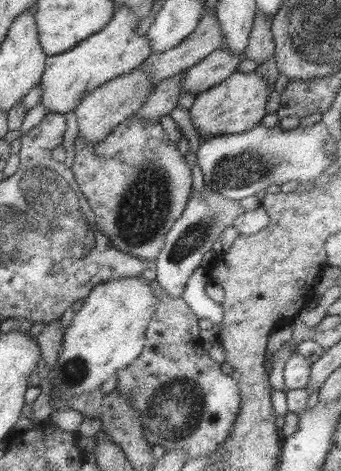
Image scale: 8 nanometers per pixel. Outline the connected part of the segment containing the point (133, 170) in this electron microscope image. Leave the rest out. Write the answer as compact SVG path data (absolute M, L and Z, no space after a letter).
M137 117L125 118L99 143L85 143L78 135L74 141L71 171L78 188L86 197L95 217L98 232L109 238L110 244L144 262L148 269L155 268L155 261L173 222L185 209L191 188L190 166L177 144L169 140L159 122L141 122Z

